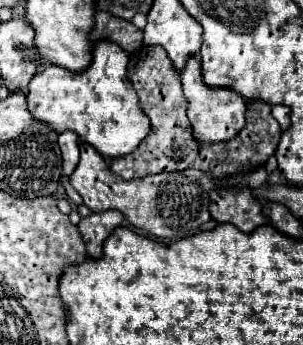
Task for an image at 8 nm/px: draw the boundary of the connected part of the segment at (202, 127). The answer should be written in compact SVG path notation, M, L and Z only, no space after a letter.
M190 58L190 64L186 64L186 70L180 74L184 96L188 100L188 118L194 130L194 138L198 142L214 144L214 142L226 142L234 138L246 124L246 104L242 98L238 98L232 90L226 88L208 88L202 82L202 70L198 58Z

